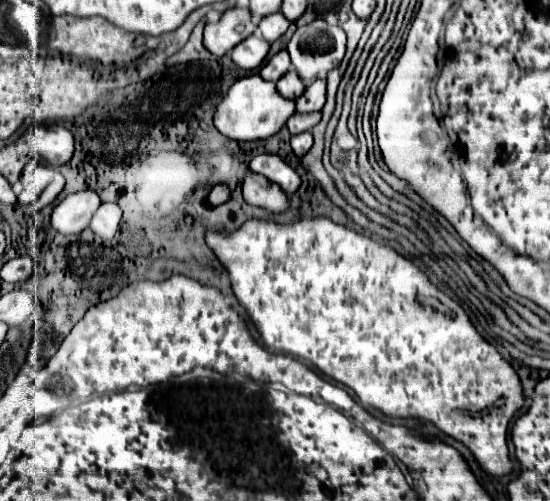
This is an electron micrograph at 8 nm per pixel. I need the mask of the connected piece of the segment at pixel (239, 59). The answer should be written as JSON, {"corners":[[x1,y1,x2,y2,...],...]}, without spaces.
{"corners":[[254,33,252,37,248,37,248,41,242,41,240,45,236,45,230,57,240,69,254,69,264,61,264,57,268,55,268,49,270,49,270,43,264,41,258,33]]}

